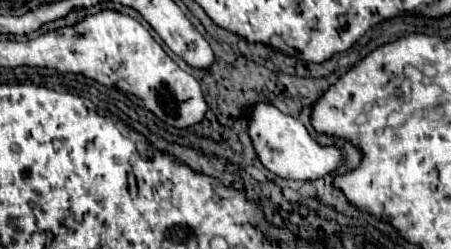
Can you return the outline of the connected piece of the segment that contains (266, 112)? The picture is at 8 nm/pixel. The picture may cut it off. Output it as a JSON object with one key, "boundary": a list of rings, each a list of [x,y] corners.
{"boundary":[[[257,104],[251,108],[251,112],[247,112],[249,122],[249,136],[253,140],[255,152],[261,158],[263,166],[269,168],[271,172],[275,172],[281,178],[291,178],[291,180],[317,180],[323,178],[327,174],[331,174],[333,170],[337,170],[343,162],[343,152],[337,146],[323,146],[319,142],[315,142],[311,138],[311,134],[307,132],[307,128],[283,114],[281,110],[277,110],[271,104]]]}

